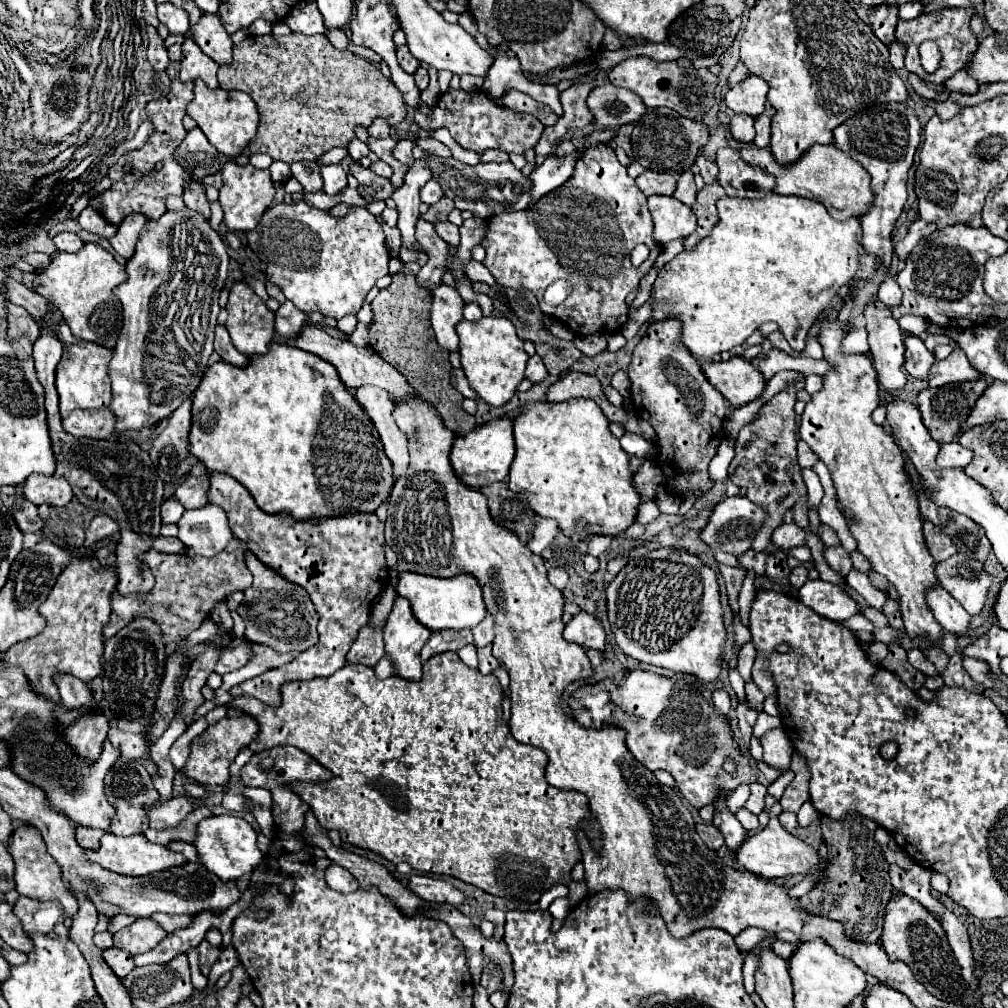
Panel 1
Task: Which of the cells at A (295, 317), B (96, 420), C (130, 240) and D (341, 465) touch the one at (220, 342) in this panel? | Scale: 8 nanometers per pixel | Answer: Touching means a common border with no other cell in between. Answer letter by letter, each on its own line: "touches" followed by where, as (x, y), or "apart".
A: apart
B: apart
C: apart
D: touches (235, 364)

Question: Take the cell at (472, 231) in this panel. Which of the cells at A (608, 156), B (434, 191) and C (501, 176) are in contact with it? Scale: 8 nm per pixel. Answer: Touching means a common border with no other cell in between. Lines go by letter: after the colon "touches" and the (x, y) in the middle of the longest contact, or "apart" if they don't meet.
A: touches (484, 231)
B: apart
C: touches (478, 217)

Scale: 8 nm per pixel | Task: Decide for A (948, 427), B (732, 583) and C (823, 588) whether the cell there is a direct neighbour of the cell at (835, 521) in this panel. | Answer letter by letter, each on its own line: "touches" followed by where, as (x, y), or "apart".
A: apart
B: apart
C: apart

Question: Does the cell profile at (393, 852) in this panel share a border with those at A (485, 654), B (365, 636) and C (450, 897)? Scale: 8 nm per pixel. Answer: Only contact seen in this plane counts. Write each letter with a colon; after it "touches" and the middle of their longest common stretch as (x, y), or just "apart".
A: touches (482, 672)
B: touches (360, 663)
C: touches (421, 872)

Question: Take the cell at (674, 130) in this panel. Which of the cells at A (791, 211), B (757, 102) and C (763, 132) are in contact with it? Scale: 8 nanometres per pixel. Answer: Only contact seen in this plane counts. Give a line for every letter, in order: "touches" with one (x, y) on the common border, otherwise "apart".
A: apart
B: apart
C: apart

